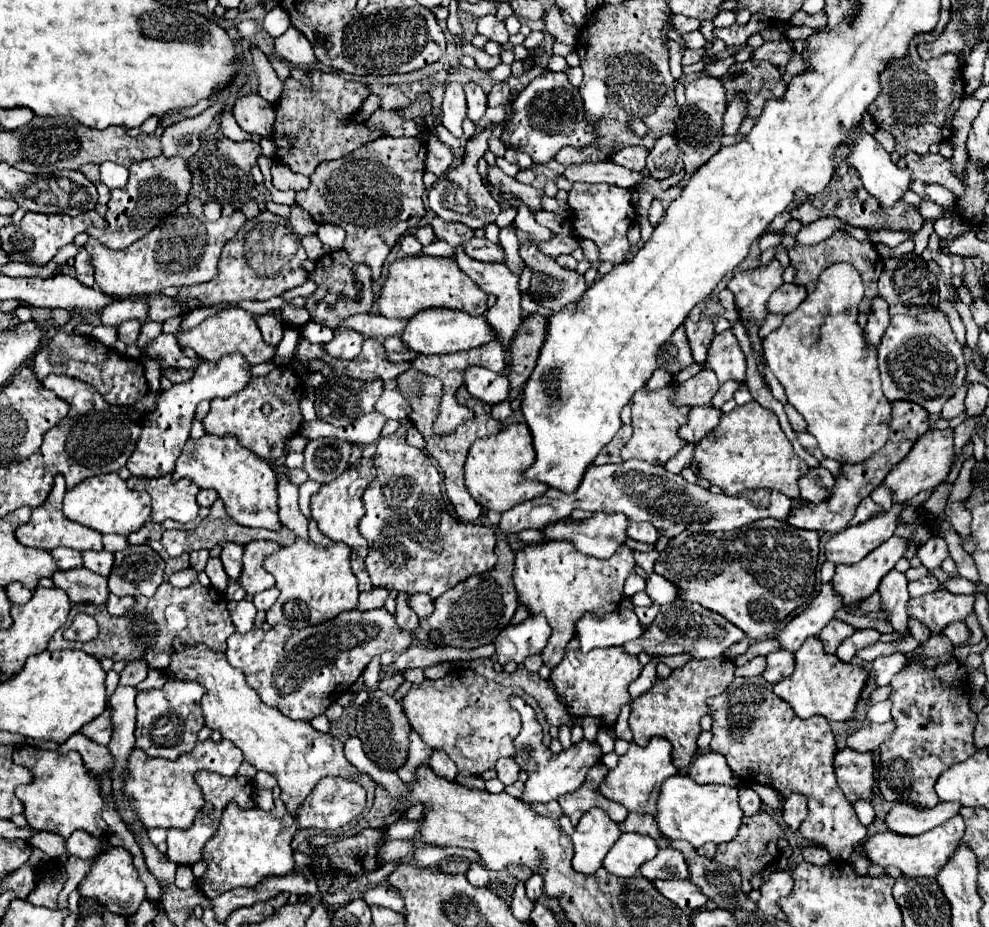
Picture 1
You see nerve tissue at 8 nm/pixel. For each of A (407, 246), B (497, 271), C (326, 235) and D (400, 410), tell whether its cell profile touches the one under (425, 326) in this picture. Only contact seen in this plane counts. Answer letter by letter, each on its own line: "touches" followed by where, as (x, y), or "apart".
A: apart
B: touches (490, 326)
C: apart
D: apart

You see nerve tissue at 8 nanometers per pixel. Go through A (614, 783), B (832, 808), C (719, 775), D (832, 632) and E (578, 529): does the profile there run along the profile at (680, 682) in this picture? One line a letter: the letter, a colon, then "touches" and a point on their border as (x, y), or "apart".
A: touches (671, 751)
B: touches (717, 695)
C: touches (692, 760)
D: apart
E: apart

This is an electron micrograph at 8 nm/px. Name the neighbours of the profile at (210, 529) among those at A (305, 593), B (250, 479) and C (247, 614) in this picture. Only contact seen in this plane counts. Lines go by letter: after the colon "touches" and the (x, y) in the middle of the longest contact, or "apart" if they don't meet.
A: touches (290, 544)
B: touches (244, 525)
C: apart

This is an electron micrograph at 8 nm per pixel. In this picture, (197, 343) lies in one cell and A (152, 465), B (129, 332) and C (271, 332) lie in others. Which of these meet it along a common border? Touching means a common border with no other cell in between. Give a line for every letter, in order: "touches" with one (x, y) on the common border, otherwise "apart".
A: touches (227, 355)
B: apart
C: touches (261, 334)

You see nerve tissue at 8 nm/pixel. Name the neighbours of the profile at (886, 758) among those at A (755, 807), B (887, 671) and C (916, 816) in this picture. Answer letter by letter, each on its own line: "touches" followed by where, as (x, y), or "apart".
A: apart
B: touches (899, 671)
C: touches (917, 806)

